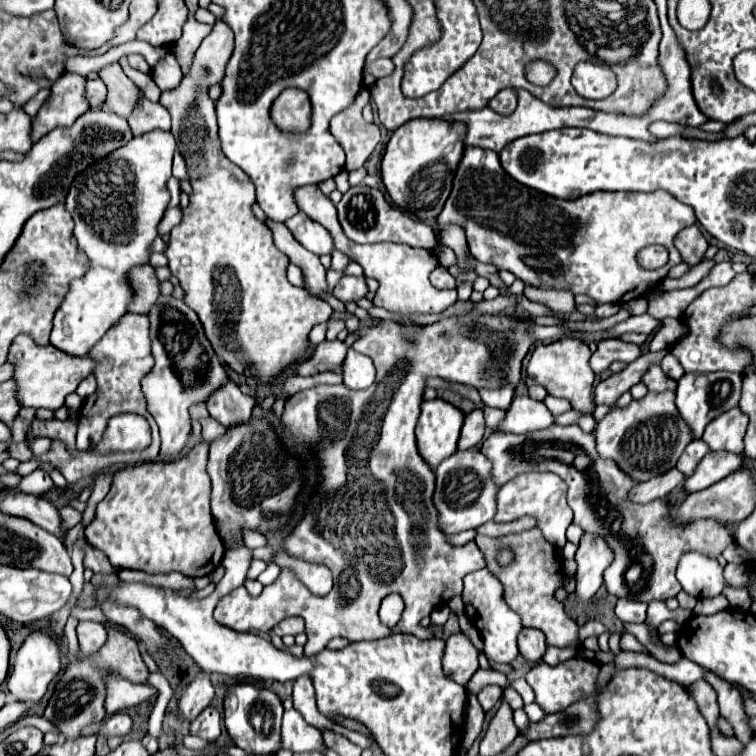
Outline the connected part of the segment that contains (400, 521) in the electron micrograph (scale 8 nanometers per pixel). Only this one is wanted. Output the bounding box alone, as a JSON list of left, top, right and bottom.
[215,312,533,656]

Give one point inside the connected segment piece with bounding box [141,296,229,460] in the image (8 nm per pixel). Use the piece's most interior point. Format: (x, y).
(186, 370)

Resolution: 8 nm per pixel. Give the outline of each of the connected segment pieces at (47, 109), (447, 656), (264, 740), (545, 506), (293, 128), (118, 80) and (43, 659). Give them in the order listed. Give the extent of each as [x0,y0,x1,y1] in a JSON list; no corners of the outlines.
[[31,74,89,144],[443,632,479,686],[225,684,283,754],[495,472,573,548],[271,88,311,134],[99,62,141,118],[7,632,61,702]]

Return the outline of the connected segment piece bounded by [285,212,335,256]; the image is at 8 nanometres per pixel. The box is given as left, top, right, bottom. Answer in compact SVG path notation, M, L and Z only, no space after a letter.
M299 212L293 218L289 218L285 224L291 230L291 234L295 236L295 240L309 252L323 256L323 254L331 254L335 250L331 234L323 226L319 226L315 220L311 220L307 214Z

